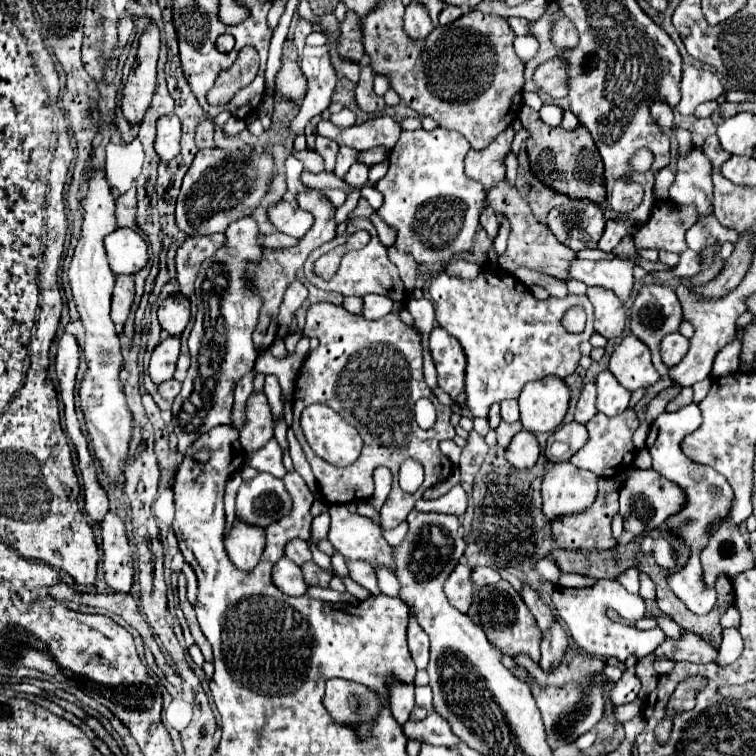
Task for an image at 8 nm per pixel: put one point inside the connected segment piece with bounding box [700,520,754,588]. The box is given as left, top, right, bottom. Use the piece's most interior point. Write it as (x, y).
(728, 554)

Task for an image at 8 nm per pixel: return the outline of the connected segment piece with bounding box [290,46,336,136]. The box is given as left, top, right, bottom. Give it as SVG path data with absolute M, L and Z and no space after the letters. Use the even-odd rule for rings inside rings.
M324 46L304 50L302 72L308 80L308 94L306 94L296 118L290 124L292 136L304 134L304 126L316 114L324 112L330 106L330 96L336 86L336 70L332 68L328 50Z

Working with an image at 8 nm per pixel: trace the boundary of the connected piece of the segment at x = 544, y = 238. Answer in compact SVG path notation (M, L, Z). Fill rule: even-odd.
M506 180L490 190L490 202L494 204L494 210L498 214L504 212L508 216L510 228L512 228L510 238L508 238L508 248L506 248L504 256L500 256L500 260L498 260L500 270L504 270L506 274L514 274L520 266L524 266L524 268L532 268L532 270L542 270L544 274L556 276L560 280L568 280L568 262L576 256L576 252L570 250L568 246L564 246L562 242L558 242L556 236L552 234L552 230L546 224L540 224L532 216L532 212L528 210L528 202L514 188L510 188Z

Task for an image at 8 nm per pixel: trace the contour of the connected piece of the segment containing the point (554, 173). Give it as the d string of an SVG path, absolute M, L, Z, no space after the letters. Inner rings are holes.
M522 106L520 110L520 122L528 130L528 158L530 158L530 168L532 172L550 188L568 194L570 198L588 198L592 202L604 204L606 200L606 188L604 188L604 166L602 158L592 142L592 136L588 130L578 124L576 130L564 130L560 126L552 128L546 126L538 112L534 112L530 106Z

